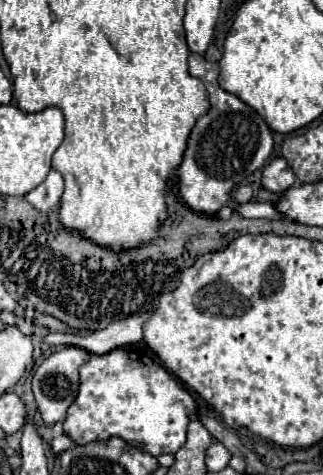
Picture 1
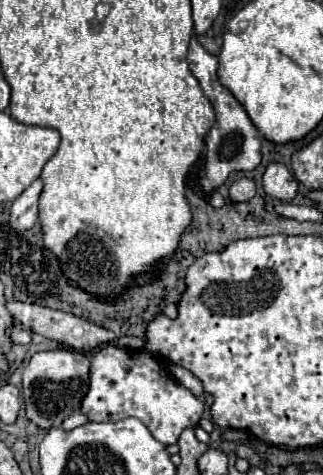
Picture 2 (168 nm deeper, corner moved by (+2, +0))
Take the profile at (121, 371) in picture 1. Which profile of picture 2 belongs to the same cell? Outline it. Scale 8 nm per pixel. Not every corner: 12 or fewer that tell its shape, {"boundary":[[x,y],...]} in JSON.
{"boundary":[[104,345],[82,411],[172,445],[204,405],[150,353]]}

